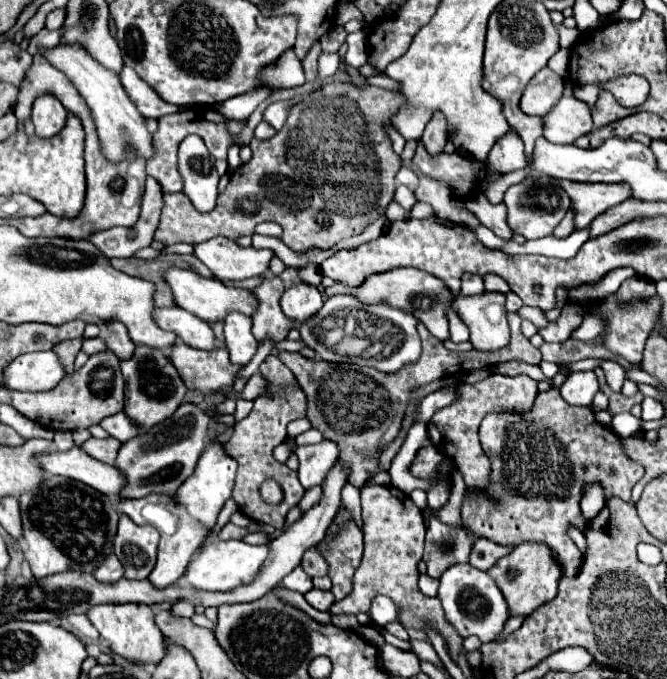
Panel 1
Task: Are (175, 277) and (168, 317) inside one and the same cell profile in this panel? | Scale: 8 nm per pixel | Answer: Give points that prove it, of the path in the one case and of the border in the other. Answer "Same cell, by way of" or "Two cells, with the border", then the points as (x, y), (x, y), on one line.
Two cells, with the border (175, 305), (177, 305), (179, 308), (182, 308), (183, 310), (187, 310), (187, 312), (190, 312), (195, 316), (198, 316), (201, 320), (210, 323)

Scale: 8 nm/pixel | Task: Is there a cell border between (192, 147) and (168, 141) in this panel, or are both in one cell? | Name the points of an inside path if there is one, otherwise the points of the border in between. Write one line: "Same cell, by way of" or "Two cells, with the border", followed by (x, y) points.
Two cells, with the border (183, 191), (183, 177), (178, 169), (178, 149), (181, 142), (187, 136), (191, 134), (200, 136), (208, 151), (212, 153), (212, 157), (216, 159)

